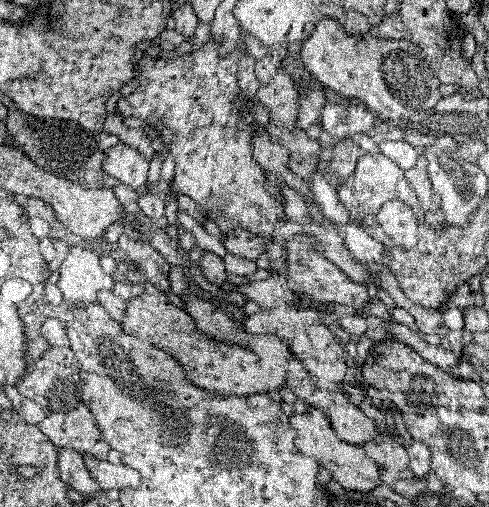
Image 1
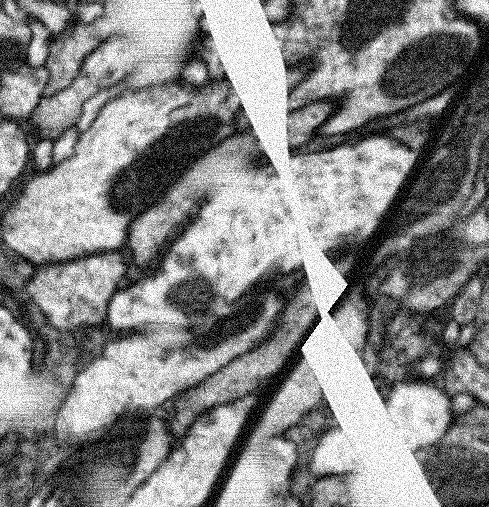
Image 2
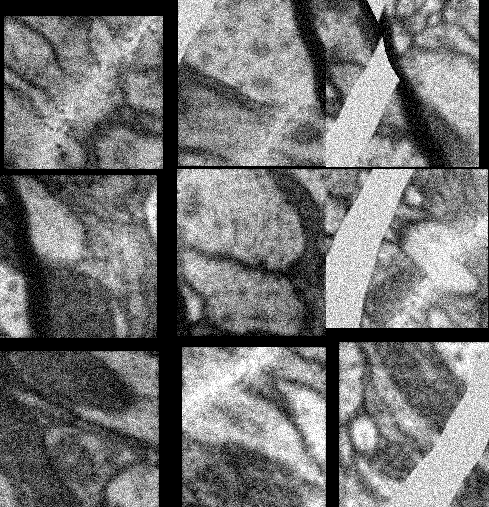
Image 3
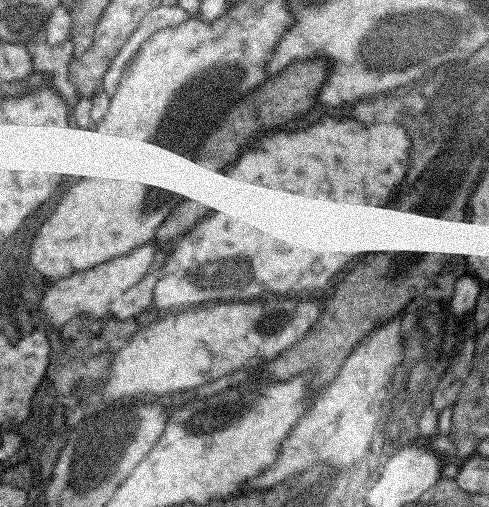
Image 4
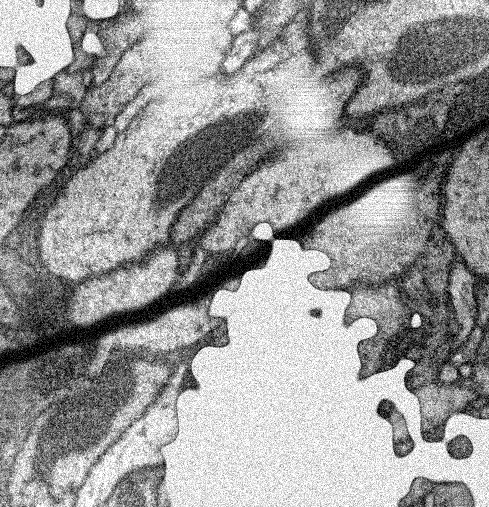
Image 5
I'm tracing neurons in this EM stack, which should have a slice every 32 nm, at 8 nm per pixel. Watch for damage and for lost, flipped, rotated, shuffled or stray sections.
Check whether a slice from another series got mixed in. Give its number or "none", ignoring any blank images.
1

